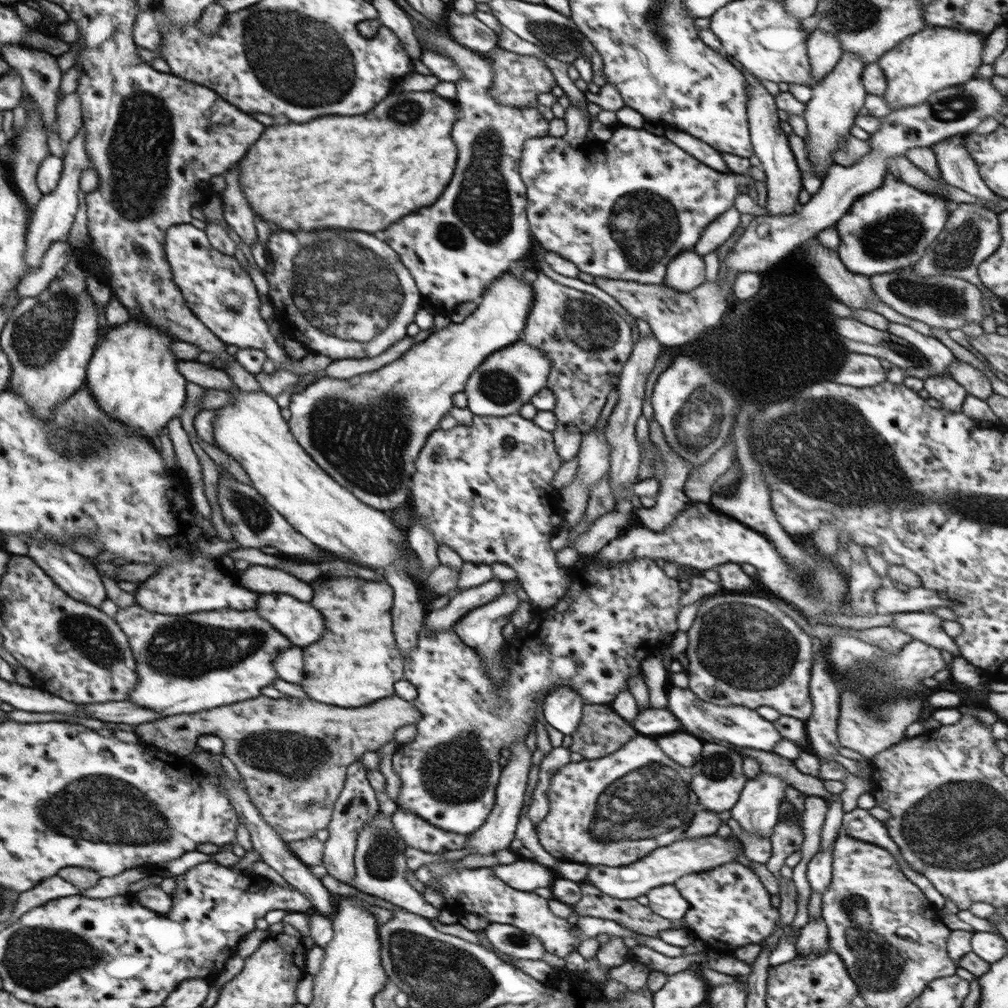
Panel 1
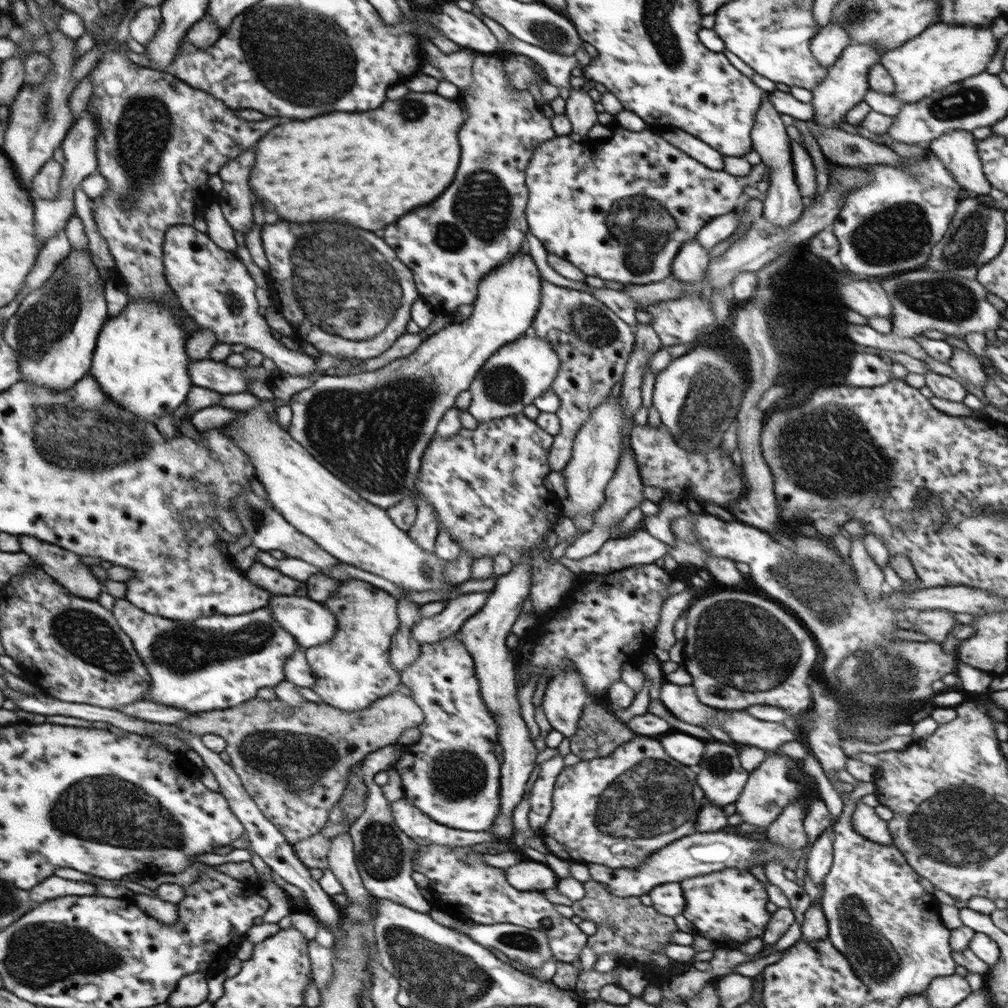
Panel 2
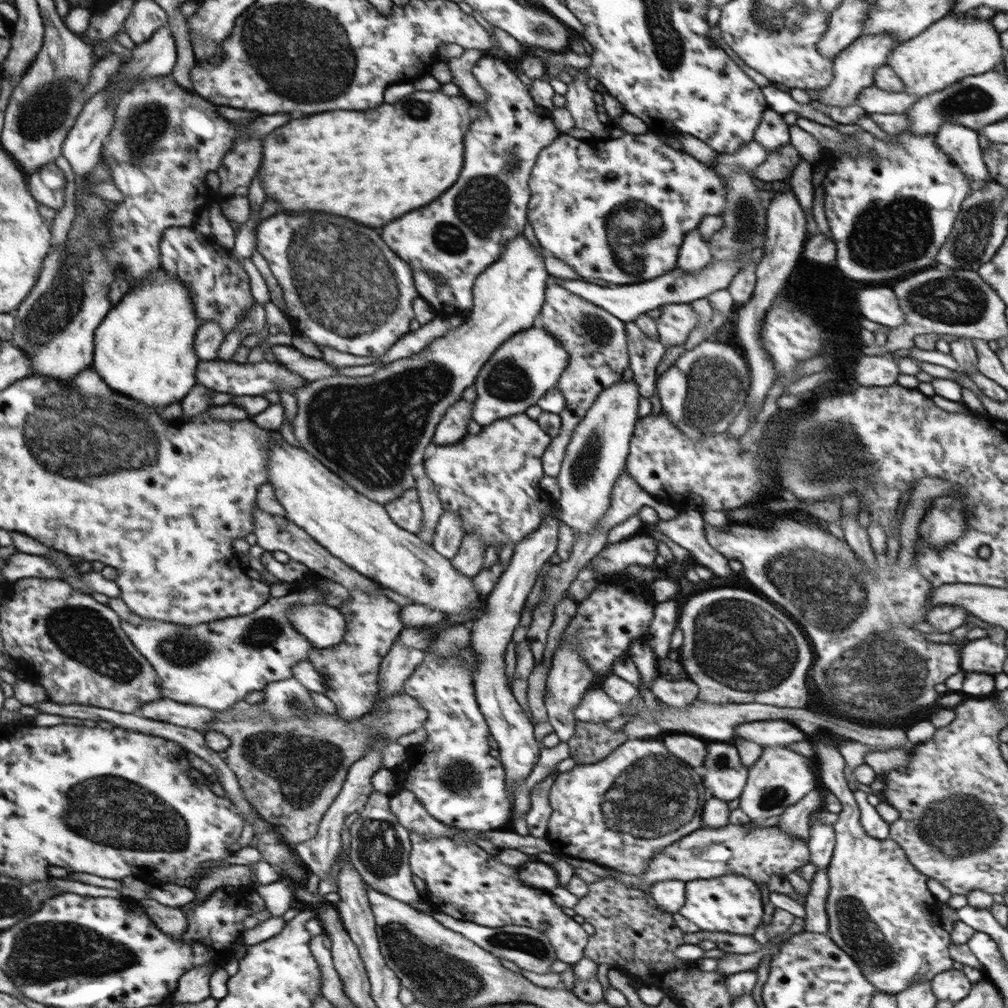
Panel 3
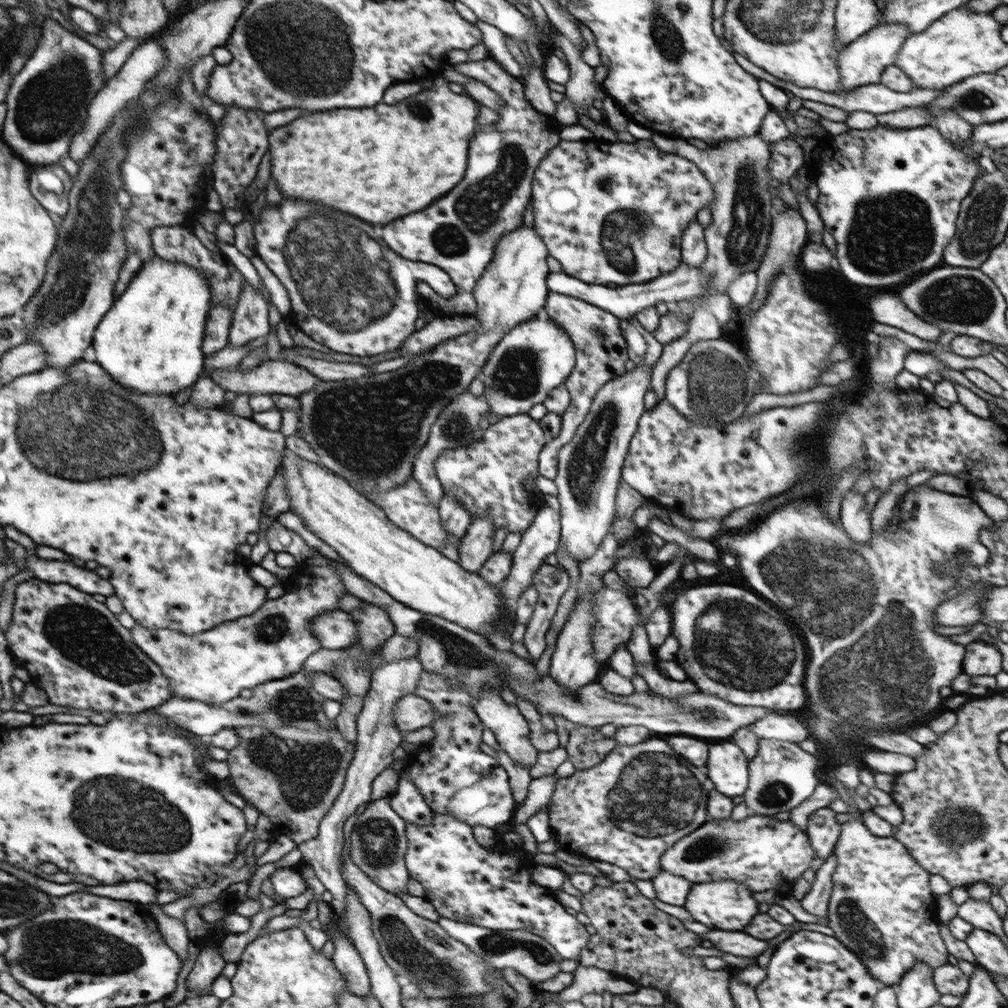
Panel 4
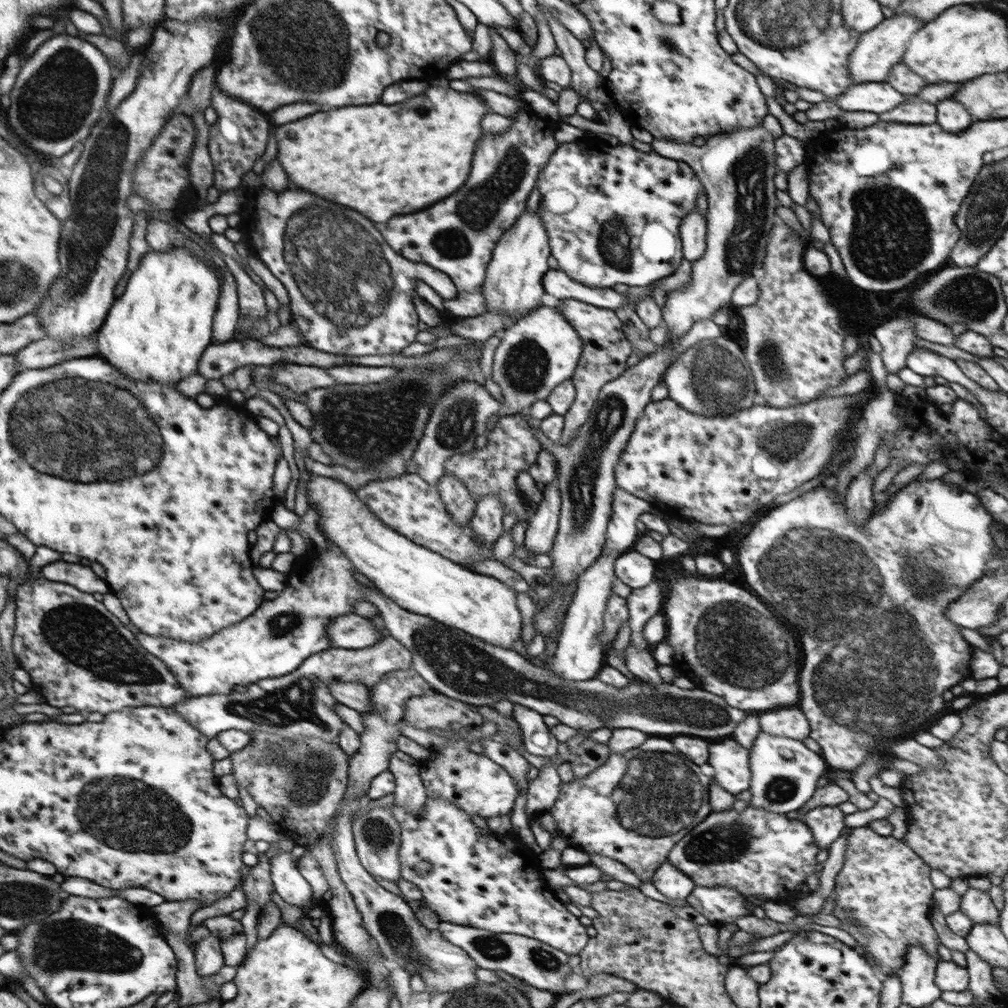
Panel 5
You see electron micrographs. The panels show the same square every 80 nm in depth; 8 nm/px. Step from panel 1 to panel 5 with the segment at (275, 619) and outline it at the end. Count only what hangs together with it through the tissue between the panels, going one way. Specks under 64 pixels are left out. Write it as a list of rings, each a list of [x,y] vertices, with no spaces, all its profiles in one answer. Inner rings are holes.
[[[355,613],[332,620],[328,625],[328,635],[332,647],[347,650],[370,648],[387,637],[385,633],[378,633],[376,626],[373,626],[368,618],[357,616]]]

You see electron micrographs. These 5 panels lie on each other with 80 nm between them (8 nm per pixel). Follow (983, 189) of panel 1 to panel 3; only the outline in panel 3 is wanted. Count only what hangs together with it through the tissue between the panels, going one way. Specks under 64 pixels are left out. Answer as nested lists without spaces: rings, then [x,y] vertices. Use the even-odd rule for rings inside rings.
[[[944,123],[935,139],[944,154],[960,167],[972,190],[980,190],[989,180],[978,141],[976,131],[952,123]]]

